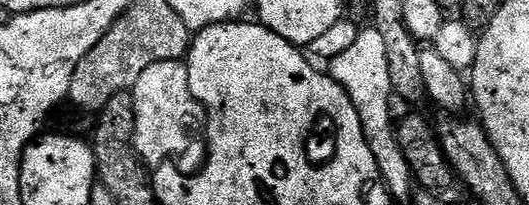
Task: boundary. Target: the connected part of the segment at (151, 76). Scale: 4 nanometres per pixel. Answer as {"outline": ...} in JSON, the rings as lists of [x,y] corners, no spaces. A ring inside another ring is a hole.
{"outline":[[[184,60],[155,63],[152,67],[147,67],[147,71],[143,71],[143,75],[139,75],[131,92],[135,103],[133,148],[138,158],[146,166],[156,167],[166,164],[170,159],[177,159],[173,157],[179,156],[180,153],[187,152],[189,144],[193,141],[193,136],[201,129],[201,120],[204,122],[207,117],[206,106],[199,104],[191,91],[188,64]]]}

